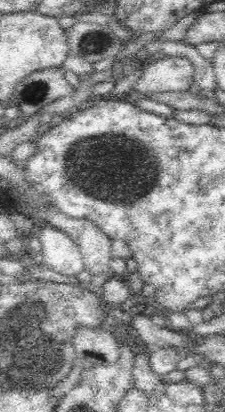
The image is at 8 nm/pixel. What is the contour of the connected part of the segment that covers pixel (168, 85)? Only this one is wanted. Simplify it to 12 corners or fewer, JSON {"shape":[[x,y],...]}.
{"shape":[[183,57],[153,61],[133,91],[189,91],[195,73]]}

